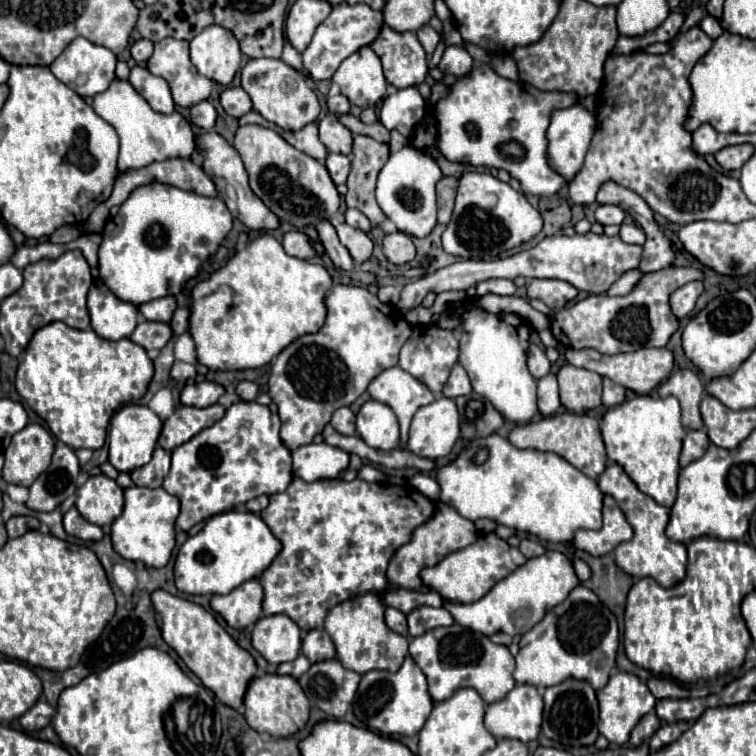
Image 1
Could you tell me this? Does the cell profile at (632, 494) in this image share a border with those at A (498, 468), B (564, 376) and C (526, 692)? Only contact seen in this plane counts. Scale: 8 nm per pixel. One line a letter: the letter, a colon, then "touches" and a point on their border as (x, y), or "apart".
A: touches (599, 488)
B: apart
C: apart

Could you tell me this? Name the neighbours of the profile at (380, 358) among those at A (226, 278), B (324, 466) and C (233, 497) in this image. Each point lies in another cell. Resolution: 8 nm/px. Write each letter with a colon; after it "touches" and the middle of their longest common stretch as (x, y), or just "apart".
A: touches (307, 332)
B: touches (302, 445)
C: touches (280, 435)

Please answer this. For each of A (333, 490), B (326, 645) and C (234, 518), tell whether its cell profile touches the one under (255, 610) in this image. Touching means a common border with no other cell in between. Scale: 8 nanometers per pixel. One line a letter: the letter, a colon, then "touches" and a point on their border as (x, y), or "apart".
A: touches (263, 596)
B: apart
C: touches (236, 587)

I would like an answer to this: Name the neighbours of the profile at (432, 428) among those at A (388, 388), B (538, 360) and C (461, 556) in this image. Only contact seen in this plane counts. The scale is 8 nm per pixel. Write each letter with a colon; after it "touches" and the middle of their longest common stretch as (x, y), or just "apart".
A: touches (411, 420)
B: apart
C: apart

